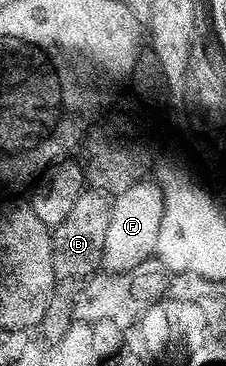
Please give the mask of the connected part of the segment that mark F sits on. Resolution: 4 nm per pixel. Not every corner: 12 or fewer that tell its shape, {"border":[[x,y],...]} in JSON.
{"border":[[141,179],[110,201],[103,268],[153,260],[164,192]]}

